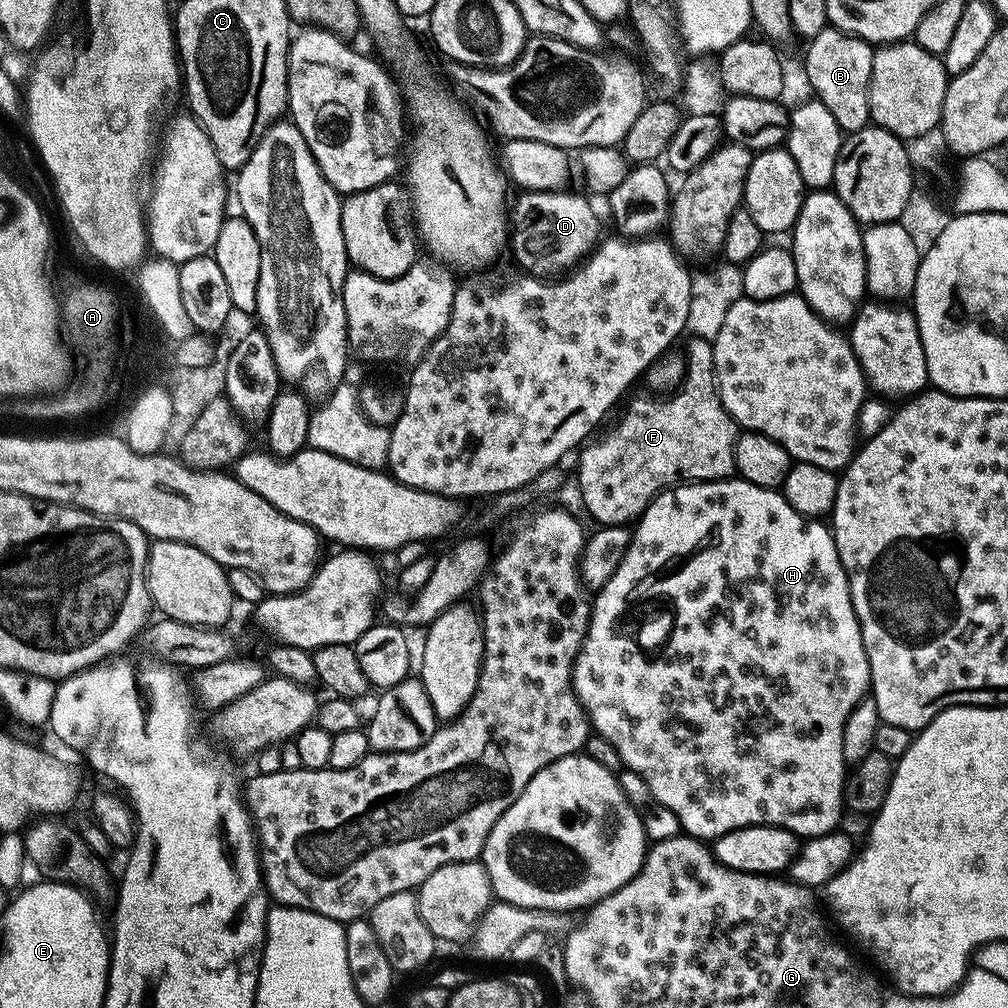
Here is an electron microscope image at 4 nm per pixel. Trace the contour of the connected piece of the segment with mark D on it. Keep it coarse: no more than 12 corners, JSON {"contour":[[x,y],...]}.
{"contour":[[529,192],[510,208],[510,252],[560,278],[601,243],[587,195]]}

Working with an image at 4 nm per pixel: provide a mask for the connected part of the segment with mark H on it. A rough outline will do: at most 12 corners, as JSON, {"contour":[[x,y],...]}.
{"contour":[[664,489],[572,688],[681,829],[837,831],[831,527]]}

